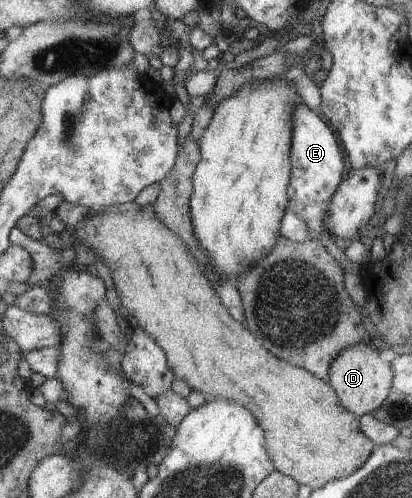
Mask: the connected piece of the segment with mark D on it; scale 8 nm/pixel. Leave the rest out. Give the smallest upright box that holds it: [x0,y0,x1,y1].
[328,340,394,417]

